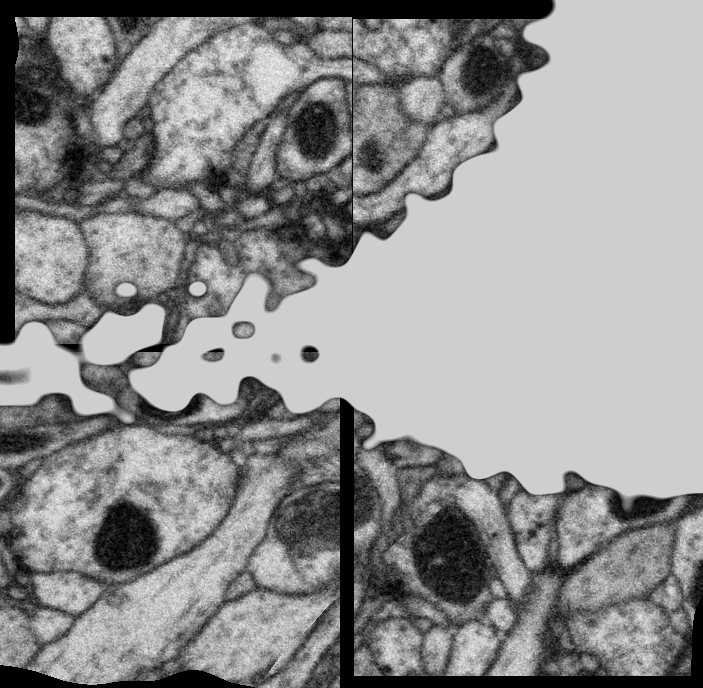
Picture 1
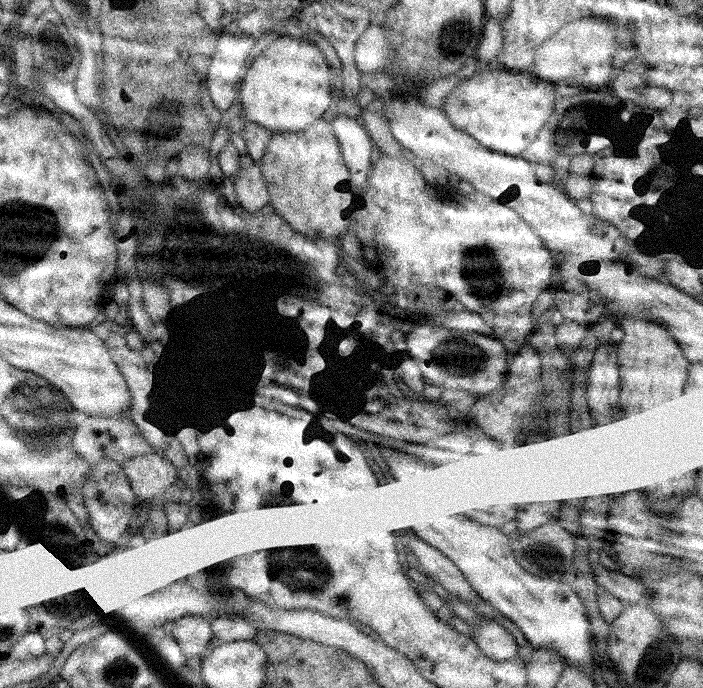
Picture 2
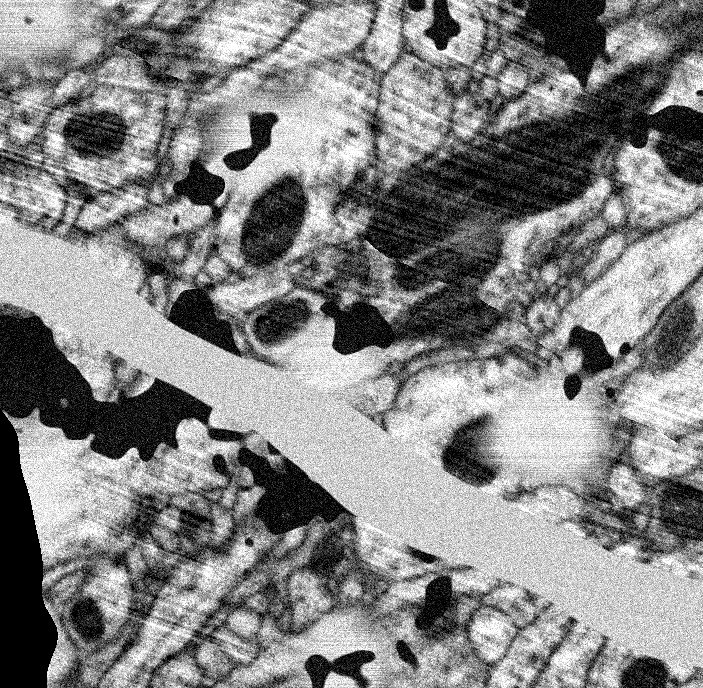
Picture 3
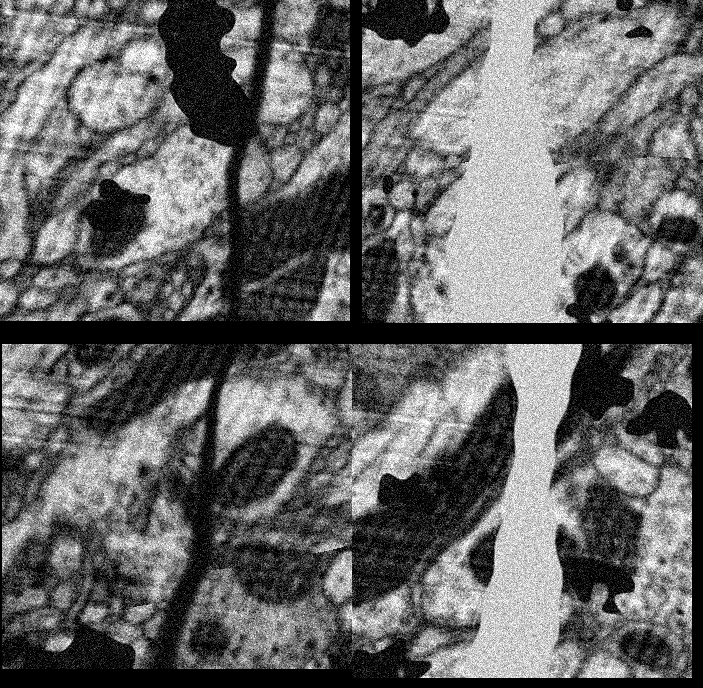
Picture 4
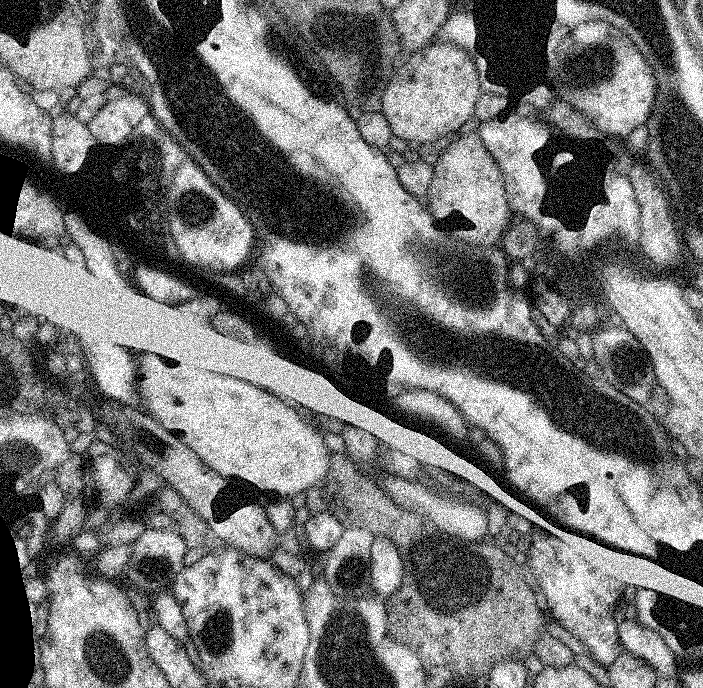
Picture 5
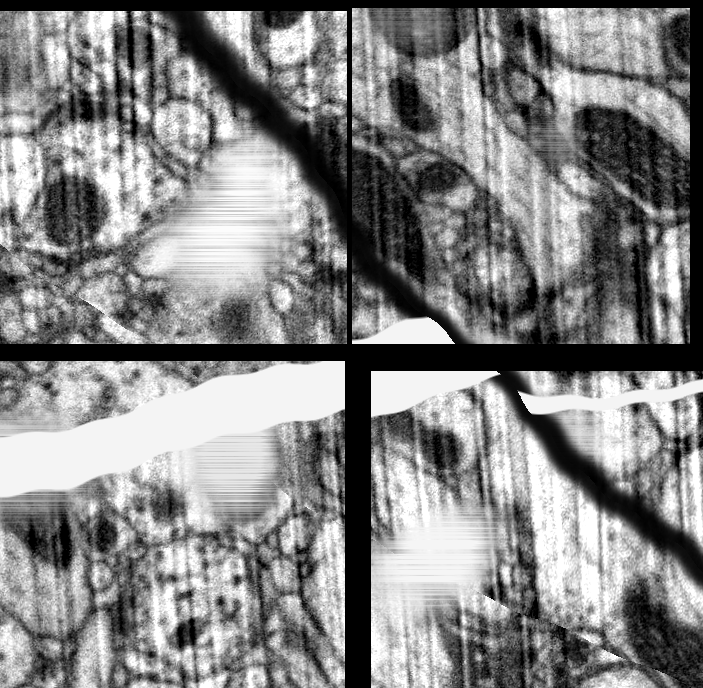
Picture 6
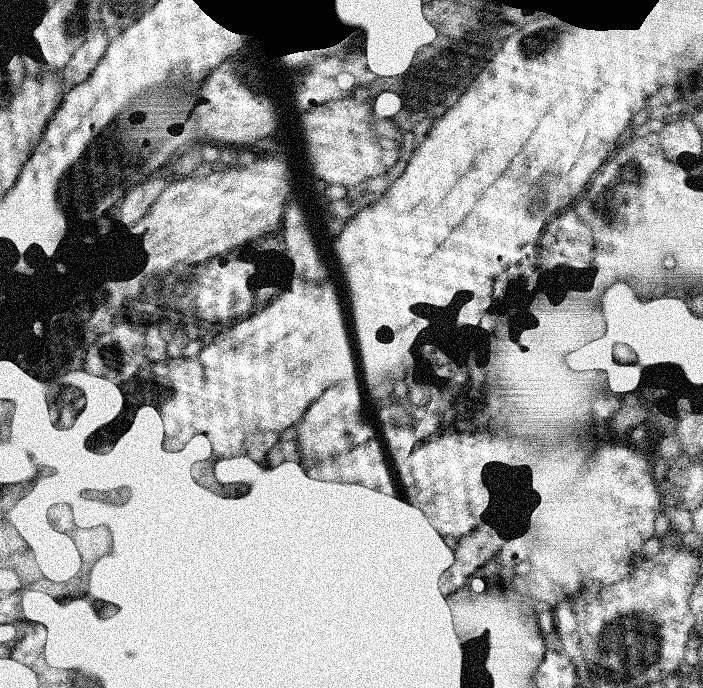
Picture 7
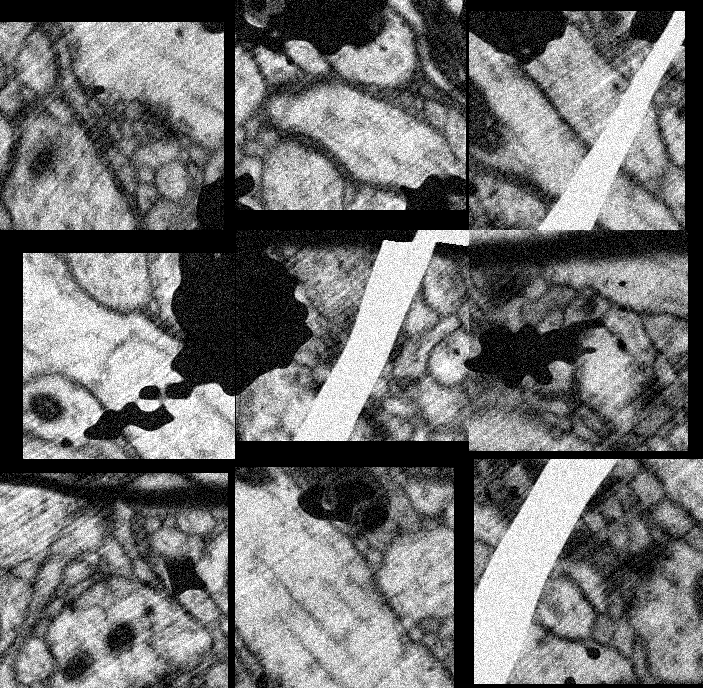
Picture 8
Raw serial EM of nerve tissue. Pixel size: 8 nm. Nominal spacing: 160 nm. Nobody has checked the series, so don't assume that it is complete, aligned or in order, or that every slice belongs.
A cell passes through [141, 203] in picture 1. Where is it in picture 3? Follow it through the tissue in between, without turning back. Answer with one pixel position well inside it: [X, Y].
[385, 40]

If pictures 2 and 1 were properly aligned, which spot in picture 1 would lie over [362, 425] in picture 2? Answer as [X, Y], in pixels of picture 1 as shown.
[373, 215]

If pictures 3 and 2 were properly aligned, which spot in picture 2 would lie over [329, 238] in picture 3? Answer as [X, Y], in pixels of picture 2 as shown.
[427, 284]

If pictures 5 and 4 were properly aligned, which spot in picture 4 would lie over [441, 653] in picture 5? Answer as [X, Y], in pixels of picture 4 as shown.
[277, 648]

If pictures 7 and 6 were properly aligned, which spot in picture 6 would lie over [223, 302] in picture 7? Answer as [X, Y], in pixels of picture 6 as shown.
[482, 267]

